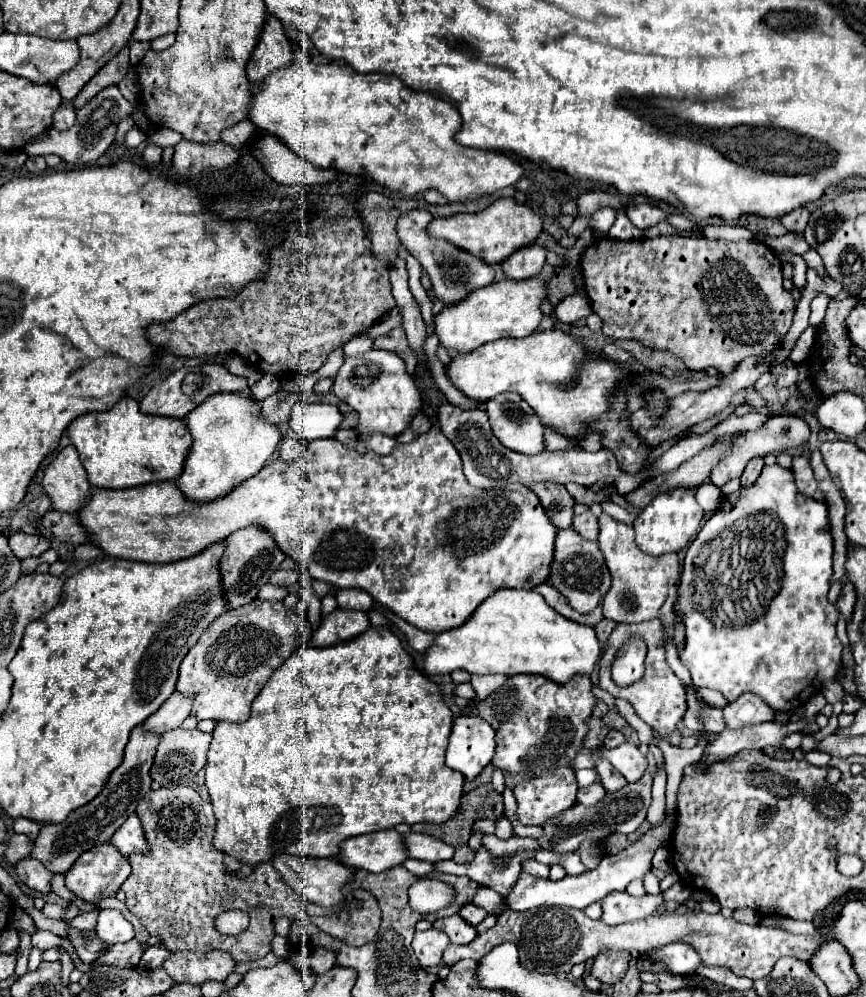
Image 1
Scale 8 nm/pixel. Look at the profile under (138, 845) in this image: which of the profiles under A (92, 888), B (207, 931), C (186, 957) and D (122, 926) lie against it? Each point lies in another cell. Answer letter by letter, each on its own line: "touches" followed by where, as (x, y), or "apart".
A: touches (117, 849)
B: touches (144, 837)
C: apart
D: apart

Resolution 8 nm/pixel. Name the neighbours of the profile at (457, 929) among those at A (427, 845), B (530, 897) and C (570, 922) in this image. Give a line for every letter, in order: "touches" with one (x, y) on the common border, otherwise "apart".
A: apart
B: apart
C: touches (464, 944)

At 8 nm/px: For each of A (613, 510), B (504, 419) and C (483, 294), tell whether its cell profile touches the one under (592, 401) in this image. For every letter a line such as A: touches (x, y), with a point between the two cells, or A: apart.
A: apart
B: touches (523, 400)
C: touches (495, 341)

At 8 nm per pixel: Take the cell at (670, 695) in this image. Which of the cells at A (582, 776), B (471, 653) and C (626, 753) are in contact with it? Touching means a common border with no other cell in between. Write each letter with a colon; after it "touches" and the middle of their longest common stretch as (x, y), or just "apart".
A: apart
B: touches (599, 655)
C: apart

